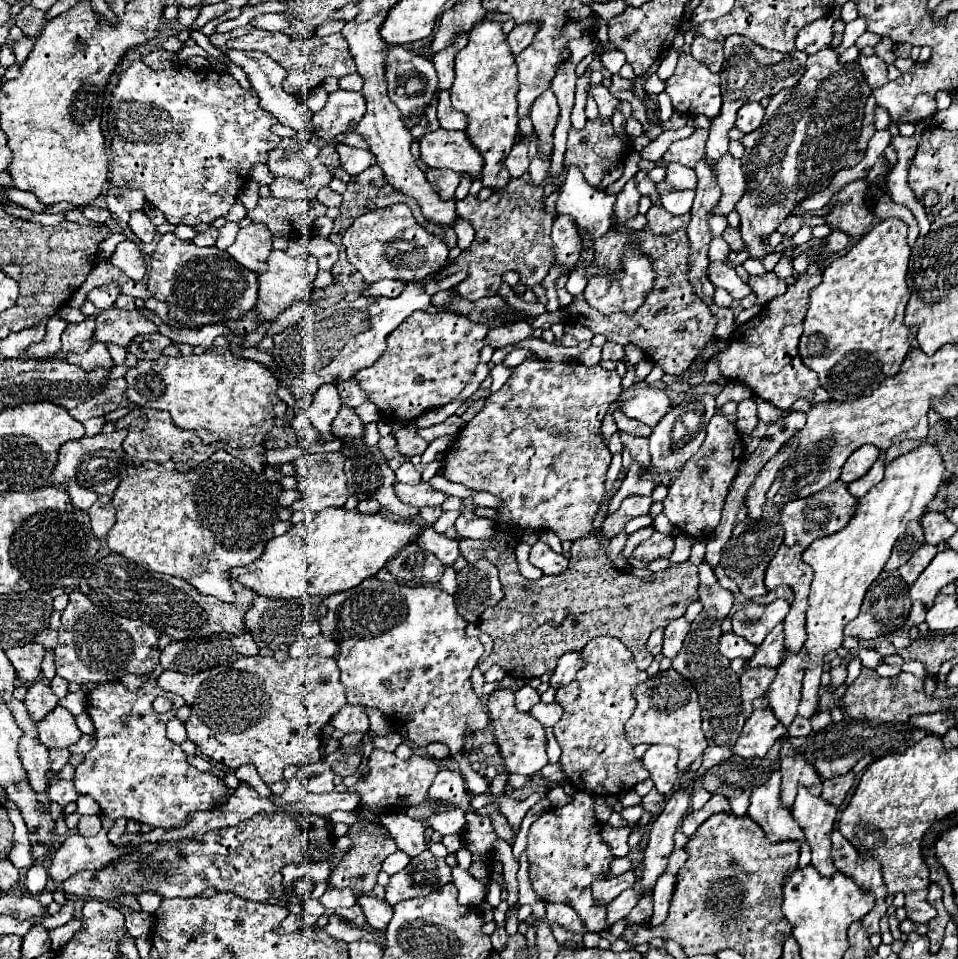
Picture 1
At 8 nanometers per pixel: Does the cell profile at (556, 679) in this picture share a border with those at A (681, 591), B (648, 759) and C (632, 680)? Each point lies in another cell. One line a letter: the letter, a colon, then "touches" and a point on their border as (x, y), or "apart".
A: touches (560, 657)
B: apart
C: touches (576, 672)

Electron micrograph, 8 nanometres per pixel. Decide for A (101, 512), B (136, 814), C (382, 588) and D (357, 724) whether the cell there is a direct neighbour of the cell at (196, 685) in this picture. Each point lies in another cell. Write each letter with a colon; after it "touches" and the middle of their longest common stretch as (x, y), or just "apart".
A: apart
B: touches (170, 691)
C: touches (341, 682)
D: touches (337, 712)

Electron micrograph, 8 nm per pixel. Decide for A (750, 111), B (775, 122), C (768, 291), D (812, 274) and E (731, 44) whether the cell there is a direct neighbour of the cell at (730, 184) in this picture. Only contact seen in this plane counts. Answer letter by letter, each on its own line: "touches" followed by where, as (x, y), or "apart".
A: apart
B: touches (746, 182)
C: apart
D: apart
E: touches (719, 158)

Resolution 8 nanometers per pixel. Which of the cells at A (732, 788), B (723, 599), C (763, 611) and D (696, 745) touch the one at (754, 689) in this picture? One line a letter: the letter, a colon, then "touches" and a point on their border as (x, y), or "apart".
A: apart
B: touches (740, 697)
C: apart
D: apart

